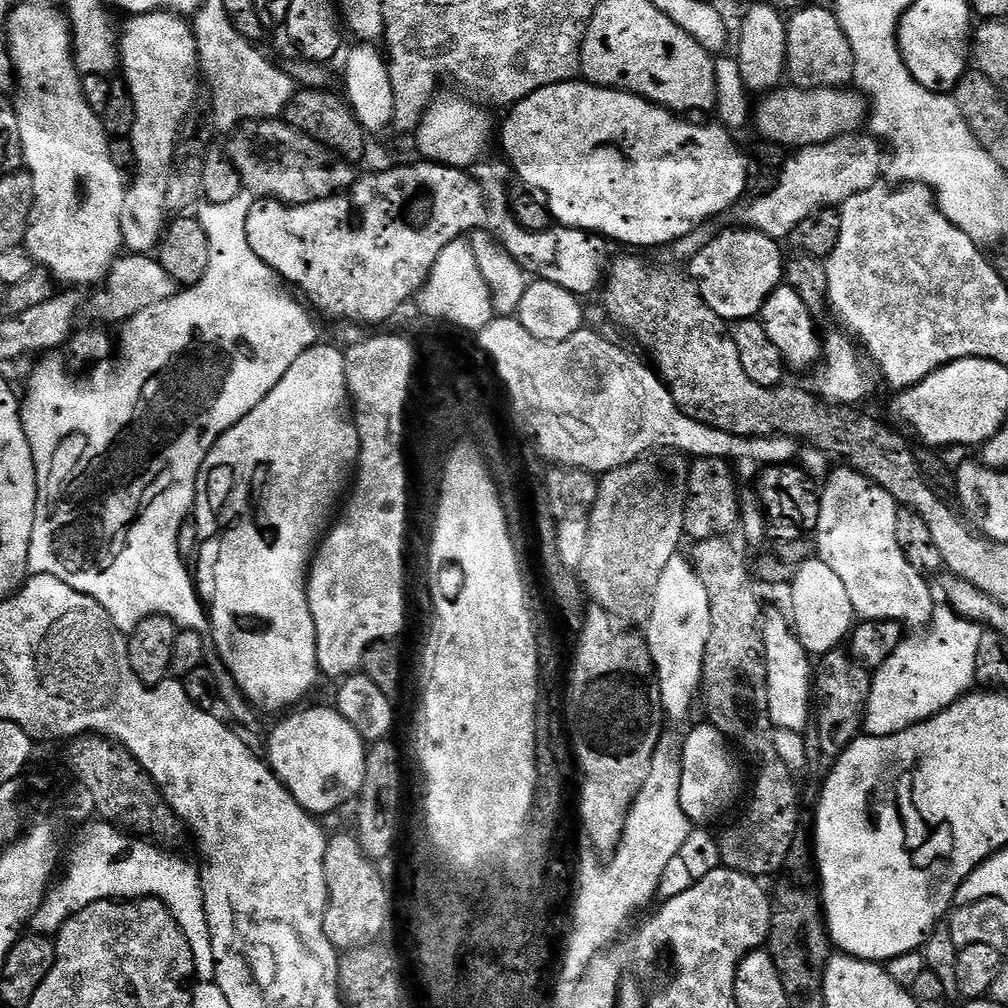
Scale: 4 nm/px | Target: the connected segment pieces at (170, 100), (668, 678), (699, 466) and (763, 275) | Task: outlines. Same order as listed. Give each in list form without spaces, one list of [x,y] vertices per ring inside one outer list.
[[[170,11],[142,12],[133,15],[129,20],[132,21],[125,28],[123,25],[118,47],[119,63],[122,65],[122,72],[124,68],[124,80],[128,83],[126,92],[131,96],[136,111],[136,121],[130,135],[136,155],[136,167],[124,193],[122,238],[123,247],[129,253],[152,254],[157,251],[160,238],[164,235],[166,221],[170,216],[168,195],[176,158],[176,137],[181,124],[188,117],[188,111],[198,99],[196,87],[202,84],[202,73],[196,36],[192,32],[191,23],[185,17]]]
[[[678,554],[666,562],[658,590],[654,590],[652,613],[646,621],[648,629],[642,632],[648,642],[654,680],[660,690],[660,707],[663,715],[680,720],[688,712],[692,698],[700,683],[706,642],[710,642],[710,594],[702,586],[702,578],[694,570],[687,555]]]
[[[702,456],[691,461],[688,469],[688,495],[684,501],[684,534],[689,541],[709,540],[715,536],[727,537],[728,531],[740,523],[740,501],[742,492],[736,489],[736,478],[732,474],[733,465],[716,456]]]
[[[736,226],[734,230],[726,230],[717,237],[711,237],[708,244],[692,256],[688,262],[688,276],[698,286],[699,293],[707,305],[726,322],[755,319],[766,298],[783,283],[786,260],[785,257],[782,258],[781,248],[783,247],[779,241],[771,239],[755,228]]]

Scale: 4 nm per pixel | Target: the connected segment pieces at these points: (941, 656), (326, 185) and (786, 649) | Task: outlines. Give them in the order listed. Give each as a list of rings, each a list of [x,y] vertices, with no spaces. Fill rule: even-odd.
[[[936,606],[932,610],[932,618],[926,631],[917,640],[905,639],[904,643],[890,654],[887,662],[881,668],[875,669],[872,678],[872,689],[868,699],[868,709],[864,711],[863,731],[870,736],[889,736],[898,734],[915,724],[921,724],[945,712],[950,705],[965,695],[977,683],[976,659],[978,658],[978,642],[982,642],[985,629],[958,615],[952,608]]]
[[[283,119],[254,120],[245,123],[228,144],[226,155],[240,174],[241,187],[254,198],[278,200],[281,204],[309,204],[311,200],[325,200],[328,196],[343,193],[356,180],[357,169],[343,160],[337,152],[332,152],[322,142],[294,130]]]
[[[772,612],[763,617],[764,626],[764,657],[766,658],[766,674],[768,675],[768,706],[766,714],[772,719],[773,725],[786,730],[803,733],[804,727],[810,724],[810,701],[814,687],[814,668],[810,661],[810,653],[800,644],[789,617],[780,612]]]

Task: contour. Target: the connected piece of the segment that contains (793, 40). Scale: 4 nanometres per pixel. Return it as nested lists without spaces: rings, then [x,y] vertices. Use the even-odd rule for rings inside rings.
[[[809,6],[801,12],[791,13],[786,20],[788,26],[788,62],[786,76],[797,88],[844,88],[853,83],[854,54],[835,11],[831,7]]]

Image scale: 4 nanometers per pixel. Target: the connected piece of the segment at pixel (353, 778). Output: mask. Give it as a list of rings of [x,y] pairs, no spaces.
[[[335,707],[328,708],[308,708],[305,712],[293,711],[293,716],[285,715],[280,725],[276,729],[267,733],[268,755],[266,763],[275,772],[276,777],[290,790],[290,794],[296,799],[306,811],[311,812],[317,818],[323,818],[328,813],[335,813],[349,800],[355,801],[360,794],[360,787],[366,774],[366,742],[342,718],[342,714],[337,712]]]

